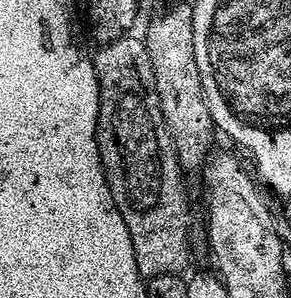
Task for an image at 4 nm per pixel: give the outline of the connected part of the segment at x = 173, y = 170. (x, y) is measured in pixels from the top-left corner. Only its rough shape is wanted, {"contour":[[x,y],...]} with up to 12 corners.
{"contour":[[144,38],[91,58],[105,183],[148,281],[189,263],[189,195]]}

